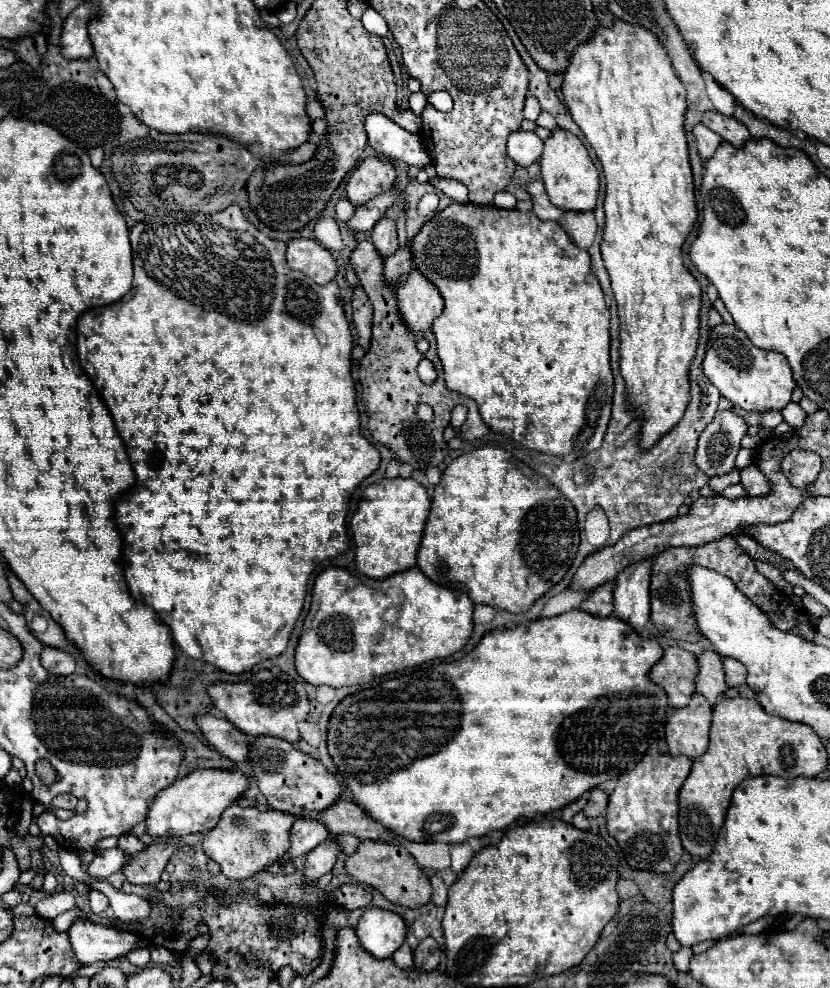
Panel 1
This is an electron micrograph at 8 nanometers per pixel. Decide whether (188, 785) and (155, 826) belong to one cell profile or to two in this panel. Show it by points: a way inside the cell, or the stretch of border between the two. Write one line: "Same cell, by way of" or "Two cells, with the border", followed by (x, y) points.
Same cell, by way of (159, 817)

